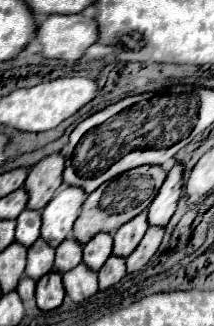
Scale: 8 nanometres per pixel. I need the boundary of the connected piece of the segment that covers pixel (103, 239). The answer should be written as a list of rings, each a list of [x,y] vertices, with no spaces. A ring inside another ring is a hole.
[[[100,231],[90,243],[84,245],[84,257],[82,257],[82,261],[86,265],[90,265],[90,269],[98,271],[106,263],[106,259],[112,255],[112,245],[114,245],[112,233]]]

